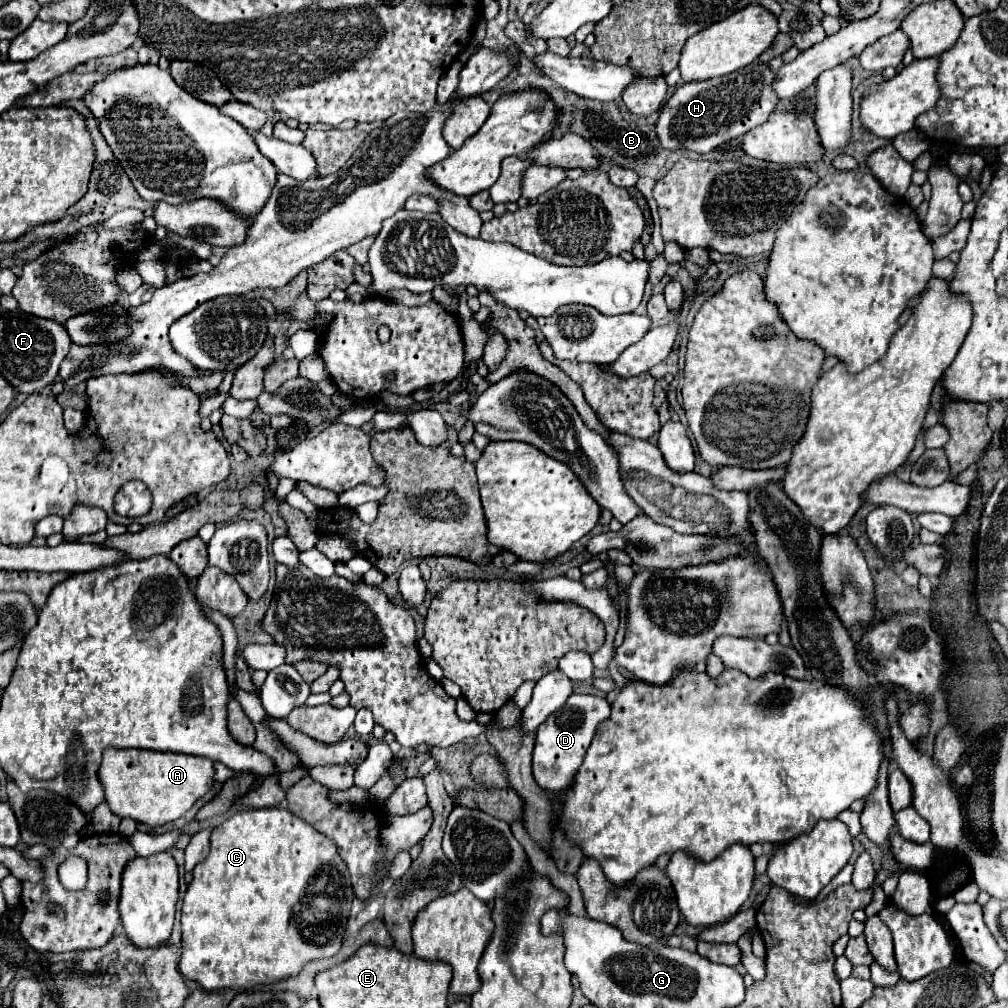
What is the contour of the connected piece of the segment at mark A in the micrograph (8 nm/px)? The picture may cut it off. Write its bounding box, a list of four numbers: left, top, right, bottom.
[98,748,214,826]

